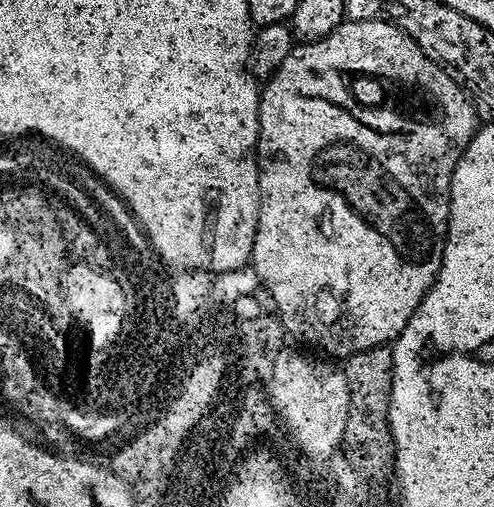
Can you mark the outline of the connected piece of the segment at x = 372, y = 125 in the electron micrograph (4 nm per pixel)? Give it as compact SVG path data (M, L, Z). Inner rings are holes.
M345 20L330 35L317 41L293 44L290 55L286 55L282 67L274 76L263 82L260 91L260 134L256 140L256 169L260 172L260 214L254 235L254 247L250 258L259 284L268 288L272 301L276 304L275 312L290 338L297 337L316 349L321 349L329 358L347 359L367 349L379 345L388 345L410 323L414 311L428 294L428 288L436 282L440 264L444 258L444 241L448 237L448 208L450 207L450 187L452 176L460 156L476 134L476 109L472 106L473 98L464 89L447 77L446 71L436 65L423 53L422 47L390 21L354 22ZM380 73L392 73L400 85L417 85L424 93L432 96L434 104L440 108L437 121L411 121L403 117L396 109L383 109L376 97L368 93L359 93L348 84L360 85L364 77L369 77L368 85L376 89L380 85Z

